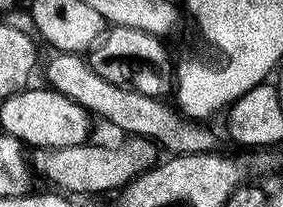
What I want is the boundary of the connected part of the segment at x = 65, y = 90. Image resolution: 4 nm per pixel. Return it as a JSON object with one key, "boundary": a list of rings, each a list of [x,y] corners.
{"boundary":[[[57,52],[45,64],[45,80],[54,92],[66,96],[79,106],[83,106],[90,117],[106,120],[105,124],[119,127],[121,131],[133,136],[144,136],[154,141],[169,154],[187,152],[211,152],[218,147],[217,140],[209,126],[192,122],[172,107],[163,104],[163,100],[155,96],[144,96],[142,92],[115,82],[107,82],[99,78],[91,70],[88,59],[72,52]]]}

